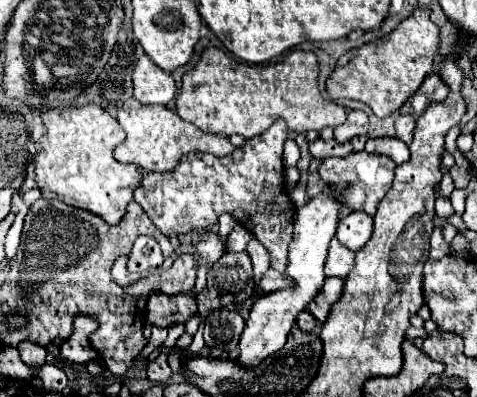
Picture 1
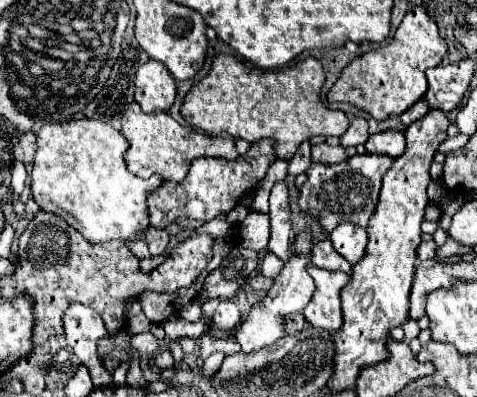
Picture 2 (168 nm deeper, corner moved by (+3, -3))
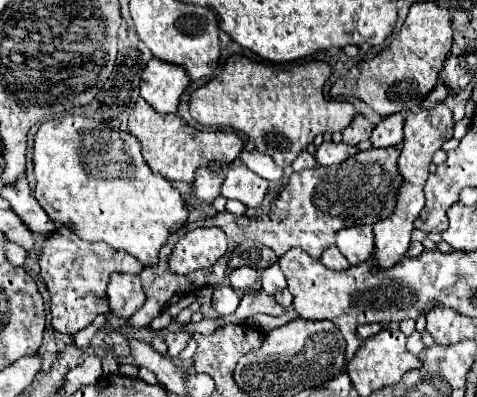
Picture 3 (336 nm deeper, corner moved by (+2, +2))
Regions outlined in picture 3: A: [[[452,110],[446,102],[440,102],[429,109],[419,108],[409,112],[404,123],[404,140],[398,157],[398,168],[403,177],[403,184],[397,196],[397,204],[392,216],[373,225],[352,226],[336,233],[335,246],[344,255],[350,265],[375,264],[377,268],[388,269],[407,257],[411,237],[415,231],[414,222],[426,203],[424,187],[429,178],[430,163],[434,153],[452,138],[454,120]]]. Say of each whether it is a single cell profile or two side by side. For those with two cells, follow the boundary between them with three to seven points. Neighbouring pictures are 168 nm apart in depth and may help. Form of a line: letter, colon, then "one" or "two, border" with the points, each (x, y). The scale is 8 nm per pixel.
A: two, border (373, 225), (372, 232), (375, 248), (372, 257), (373, 262)

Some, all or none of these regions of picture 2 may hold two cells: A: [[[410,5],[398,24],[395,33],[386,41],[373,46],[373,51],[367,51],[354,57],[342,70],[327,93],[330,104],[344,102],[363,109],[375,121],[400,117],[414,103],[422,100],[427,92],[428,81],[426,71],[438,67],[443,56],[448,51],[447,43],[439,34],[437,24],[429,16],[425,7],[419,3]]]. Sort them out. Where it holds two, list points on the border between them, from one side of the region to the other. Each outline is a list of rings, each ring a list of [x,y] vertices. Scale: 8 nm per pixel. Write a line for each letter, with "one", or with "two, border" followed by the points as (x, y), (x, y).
A: one

